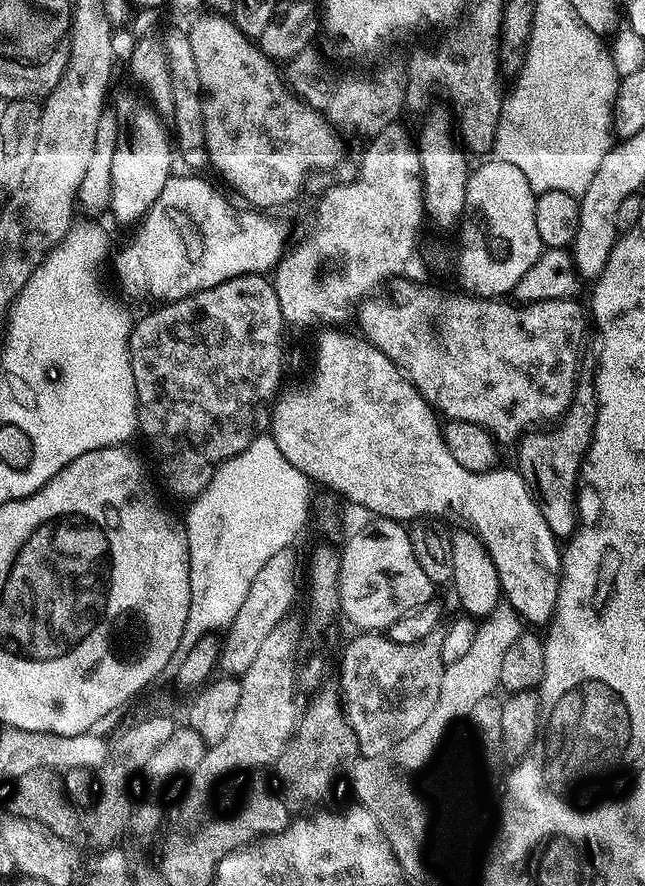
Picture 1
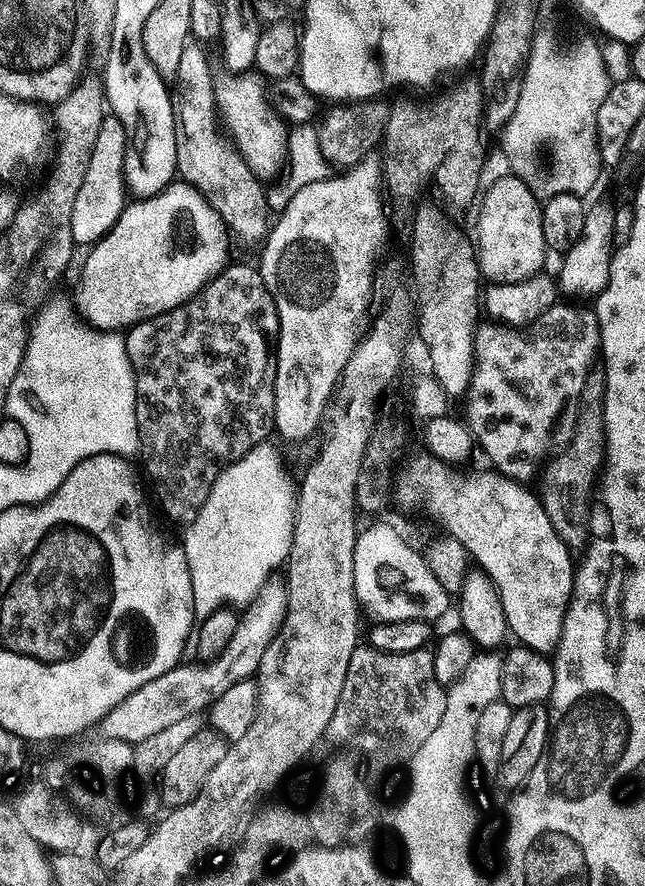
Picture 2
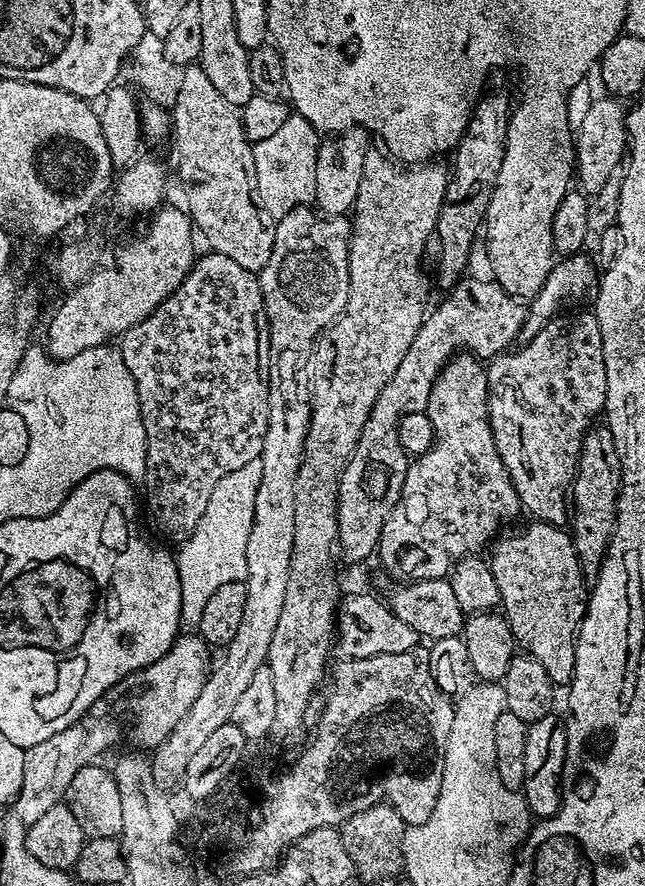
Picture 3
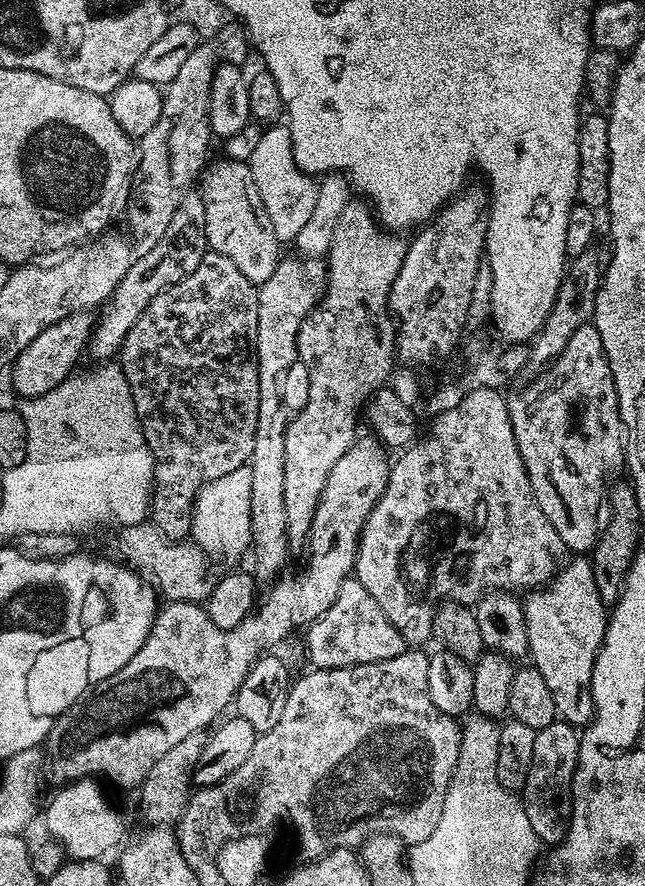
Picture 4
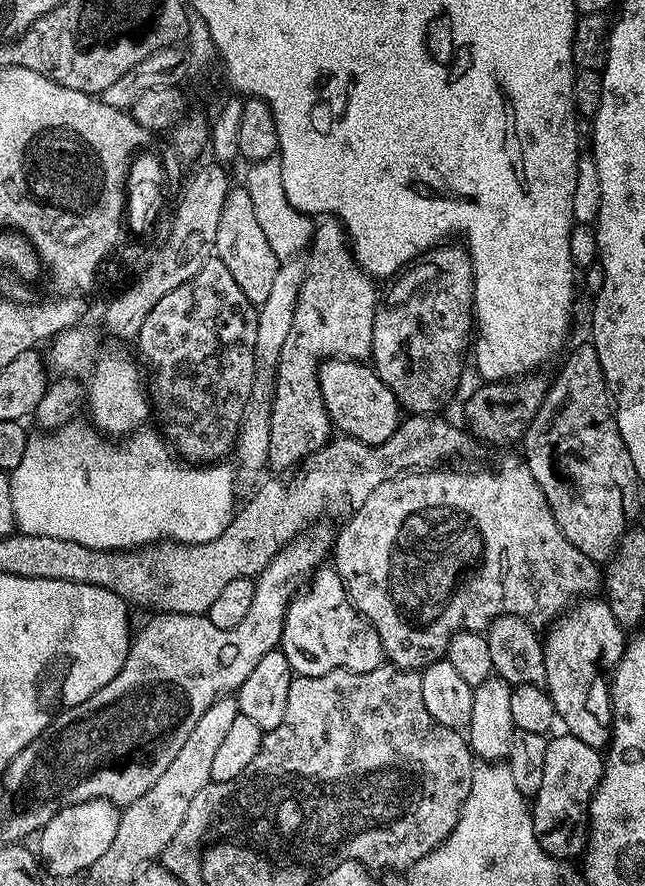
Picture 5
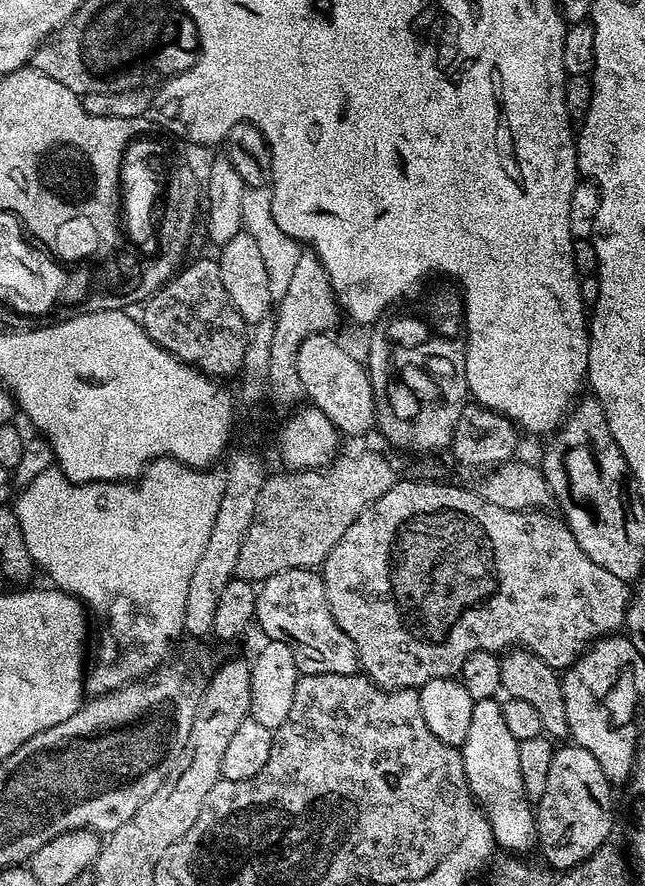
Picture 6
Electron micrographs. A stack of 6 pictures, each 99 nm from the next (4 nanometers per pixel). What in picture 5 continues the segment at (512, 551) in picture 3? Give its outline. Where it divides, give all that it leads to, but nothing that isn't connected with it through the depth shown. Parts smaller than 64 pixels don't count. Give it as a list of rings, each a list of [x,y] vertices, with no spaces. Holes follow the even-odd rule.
[[[581,598],[567,612],[557,616],[547,632],[542,640],[546,662],[543,687],[548,689],[548,697],[554,702],[559,723],[564,723],[563,731],[567,735],[597,750],[603,749],[610,739],[612,727],[608,671],[615,669],[616,663],[624,657],[625,629],[614,618],[607,600]]]

